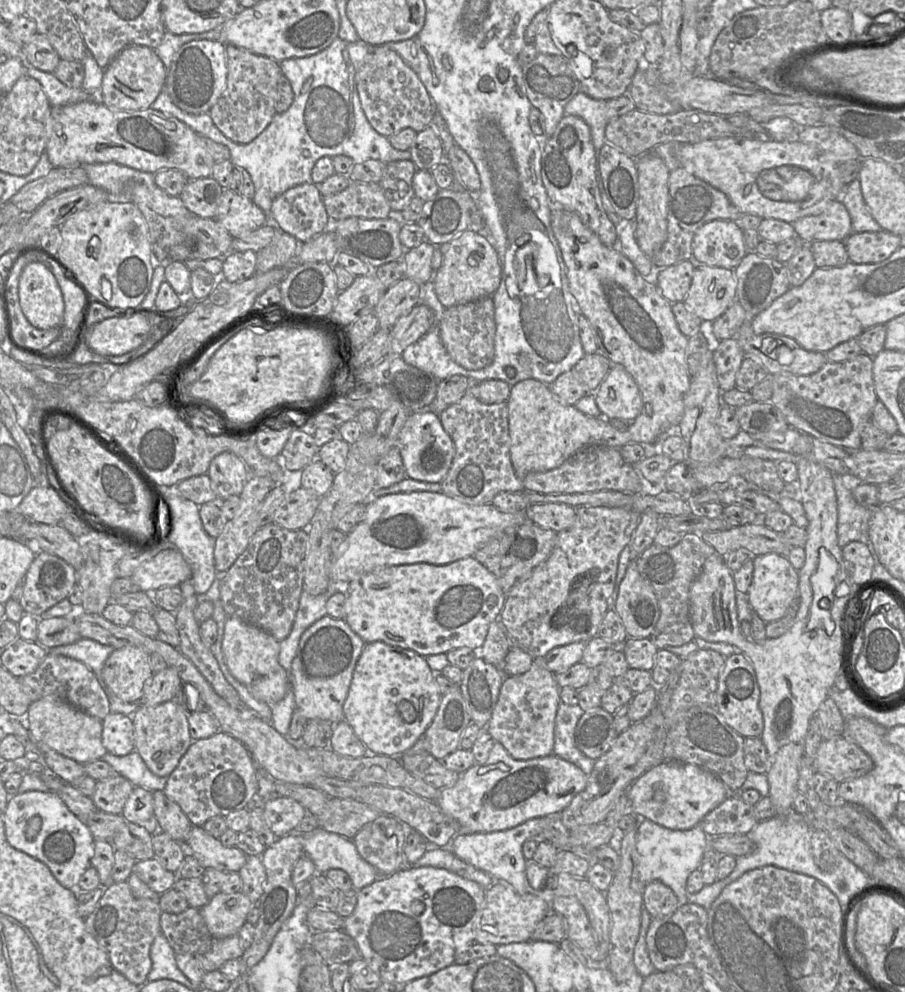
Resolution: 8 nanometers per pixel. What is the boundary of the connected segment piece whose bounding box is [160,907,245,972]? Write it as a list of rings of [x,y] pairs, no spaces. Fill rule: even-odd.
[[[188,907],[179,914],[162,912],[160,916],[160,931],[176,952],[176,954],[189,954],[193,956],[206,971],[219,970],[221,966],[231,959],[240,959],[244,953],[237,935],[227,938],[216,938],[208,930],[201,910]]]

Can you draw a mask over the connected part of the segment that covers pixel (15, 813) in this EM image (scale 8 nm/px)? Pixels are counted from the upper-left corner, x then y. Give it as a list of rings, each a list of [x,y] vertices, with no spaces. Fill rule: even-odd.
[[[27,791],[9,797],[3,822],[6,839],[13,848],[44,863],[63,887],[77,891],[81,876],[91,866],[95,839],[56,792]]]

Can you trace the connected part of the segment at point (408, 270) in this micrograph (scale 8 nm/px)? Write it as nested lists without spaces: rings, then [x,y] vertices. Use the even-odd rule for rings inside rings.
[[[425,240],[420,245],[406,250],[402,257],[405,277],[419,285],[431,281],[435,272],[431,266],[435,248],[435,245]]]

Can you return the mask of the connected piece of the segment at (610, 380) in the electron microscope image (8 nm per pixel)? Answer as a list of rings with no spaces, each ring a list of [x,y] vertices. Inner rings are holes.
[[[620,364],[611,368],[596,392],[592,392],[601,414],[606,419],[635,420],[642,408],[639,387],[633,377]],[[610,391],[615,397],[609,398]]]

